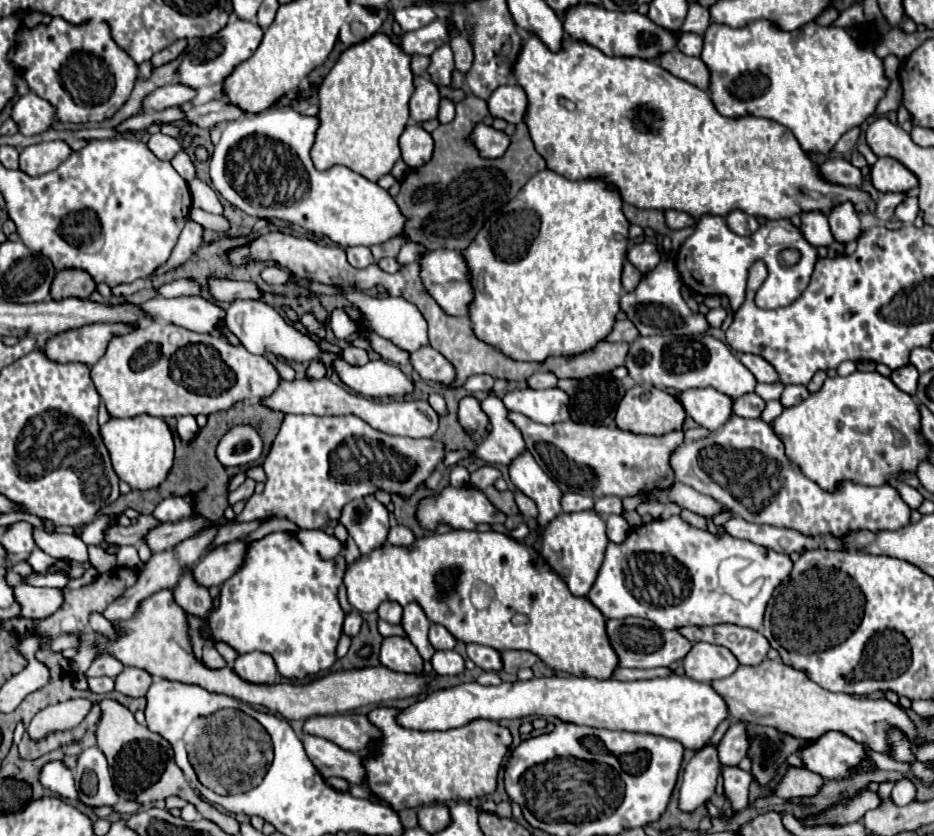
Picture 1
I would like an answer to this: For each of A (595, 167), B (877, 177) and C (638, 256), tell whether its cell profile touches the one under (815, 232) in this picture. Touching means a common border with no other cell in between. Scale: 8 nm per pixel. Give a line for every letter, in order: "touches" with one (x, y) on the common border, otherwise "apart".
A: touches (814, 209)
B: apart
C: apart

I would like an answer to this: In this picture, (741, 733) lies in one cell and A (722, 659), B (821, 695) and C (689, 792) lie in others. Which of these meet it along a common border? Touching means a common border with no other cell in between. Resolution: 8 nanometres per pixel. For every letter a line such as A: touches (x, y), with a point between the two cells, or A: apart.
A: apart
B: touches (742, 720)
C: touches (718, 756)

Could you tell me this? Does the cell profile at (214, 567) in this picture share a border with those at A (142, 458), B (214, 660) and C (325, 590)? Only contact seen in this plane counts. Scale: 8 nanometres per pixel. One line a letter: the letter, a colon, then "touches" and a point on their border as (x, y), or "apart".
A: apart
B: apart
C: touches (240, 565)

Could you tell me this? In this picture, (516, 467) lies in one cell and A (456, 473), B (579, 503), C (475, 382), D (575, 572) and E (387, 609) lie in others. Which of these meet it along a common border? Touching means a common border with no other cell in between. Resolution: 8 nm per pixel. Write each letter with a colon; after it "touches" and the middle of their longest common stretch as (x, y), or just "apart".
A: apart
B: touches (560, 503)
C: apart
D: touches (552, 519)
E: apart

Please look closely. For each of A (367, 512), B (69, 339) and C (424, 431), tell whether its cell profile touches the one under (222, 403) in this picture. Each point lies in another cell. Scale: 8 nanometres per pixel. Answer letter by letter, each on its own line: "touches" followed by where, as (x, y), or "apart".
A: apart
B: touches (107, 346)
C: touches (273, 392)

